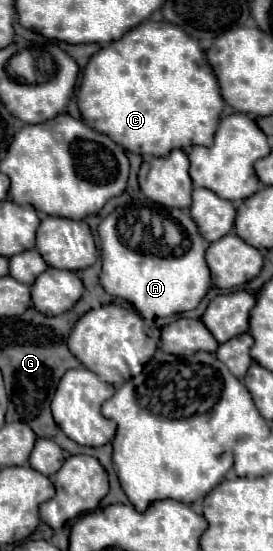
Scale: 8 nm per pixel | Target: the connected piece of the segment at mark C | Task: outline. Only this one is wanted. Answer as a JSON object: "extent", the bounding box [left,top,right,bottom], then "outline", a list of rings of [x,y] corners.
{"extent":[76,20,224,158],"outline":[[[150,20],[138,24],[136,28],[126,32],[120,40],[102,48],[90,58],[90,62],[84,68],[76,98],[78,108],[82,112],[82,120],[88,126],[110,136],[116,144],[120,144],[128,152],[160,158],[168,156],[172,150],[196,144],[210,146],[220,120],[220,112],[224,108],[216,76],[198,40],[194,40],[176,24]]]}

